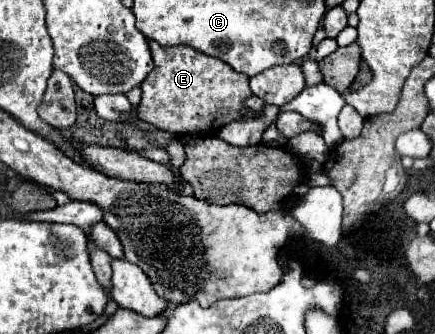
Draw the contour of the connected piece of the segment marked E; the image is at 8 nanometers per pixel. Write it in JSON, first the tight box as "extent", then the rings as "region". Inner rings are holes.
{"extent":[139,42,259,134],"region":[[[149,42],[155,68],[141,84],[141,102],[139,102],[139,118],[159,130],[171,132],[171,134],[217,134],[223,124],[229,124],[233,120],[247,120],[251,116],[259,116],[259,112],[253,112],[245,106],[245,100],[253,96],[249,88],[249,78],[241,72],[235,72],[219,58],[211,58],[207,54],[201,54],[189,46],[161,46],[157,42]]]}

